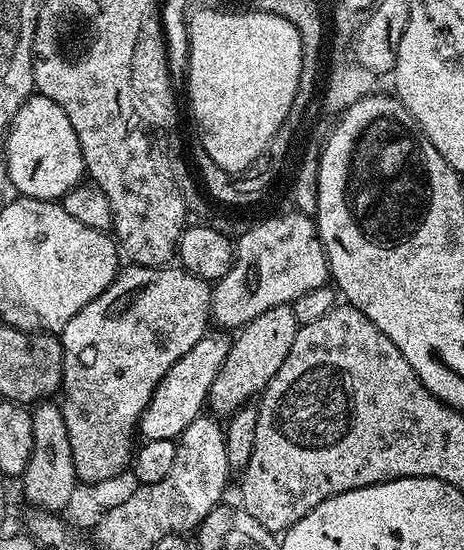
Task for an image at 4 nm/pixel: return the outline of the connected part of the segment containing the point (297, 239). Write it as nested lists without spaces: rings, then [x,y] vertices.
[[[298,210],[273,216],[269,220],[251,226],[249,230],[236,237],[231,270],[227,270],[227,274],[223,274],[223,278],[212,285],[211,316],[216,323],[218,320],[222,324],[218,324],[222,329],[239,330],[247,322],[251,322],[251,318],[259,318],[263,310],[271,310],[271,306],[292,304],[293,300],[300,298],[302,294],[326,287],[330,283],[329,263],[317,233],[314,217],[304,216],[303,213],[304,211]]]

